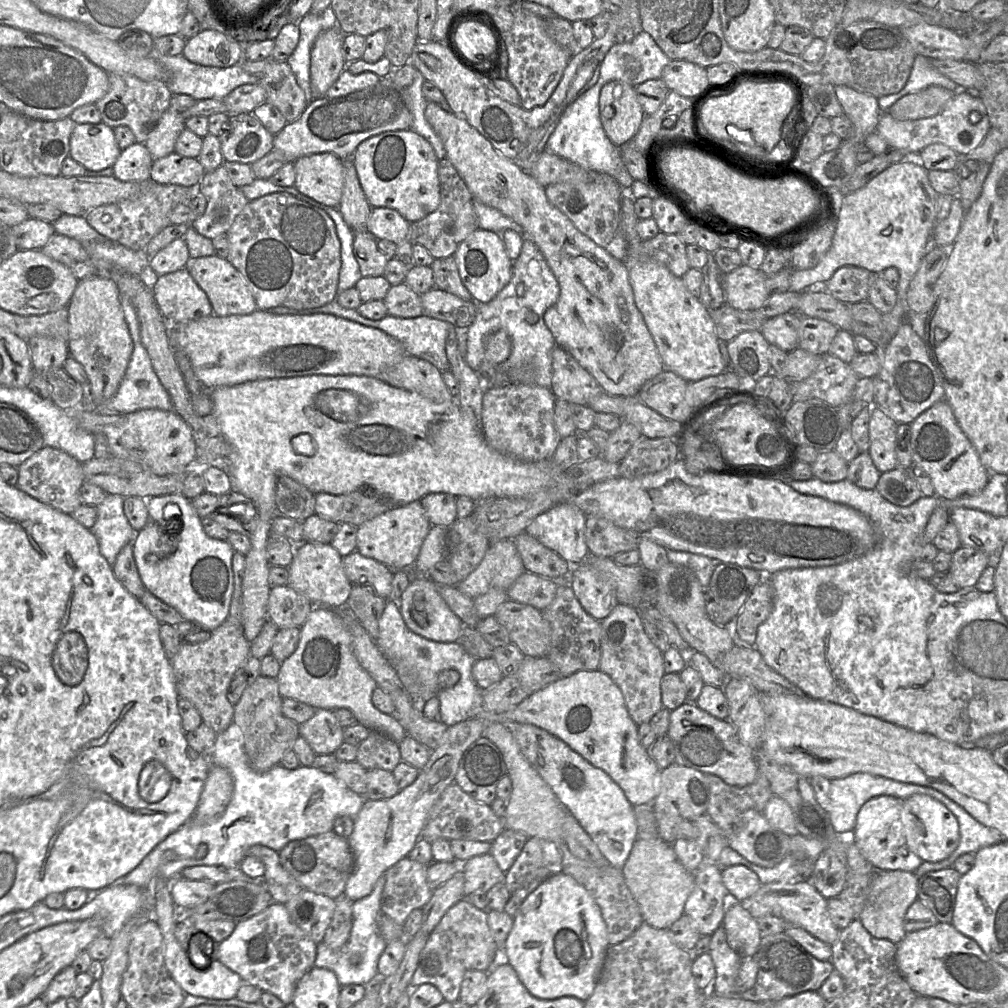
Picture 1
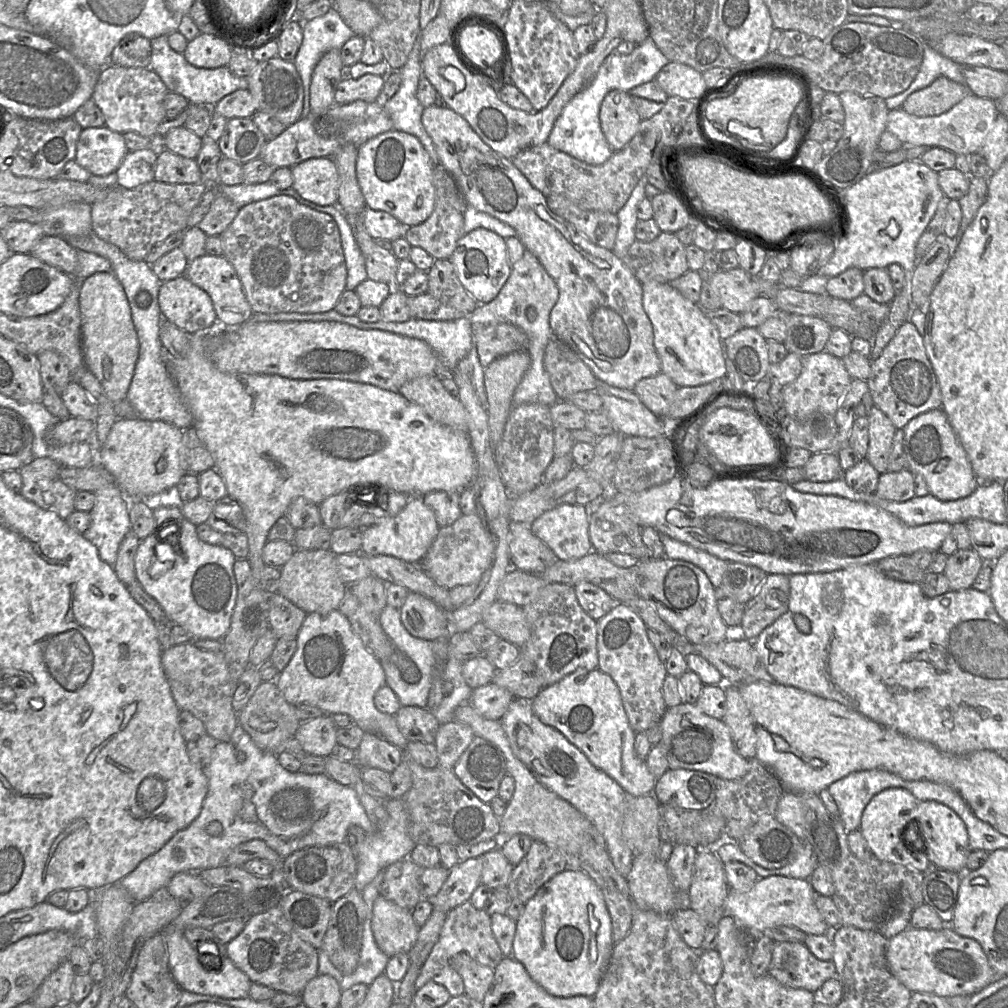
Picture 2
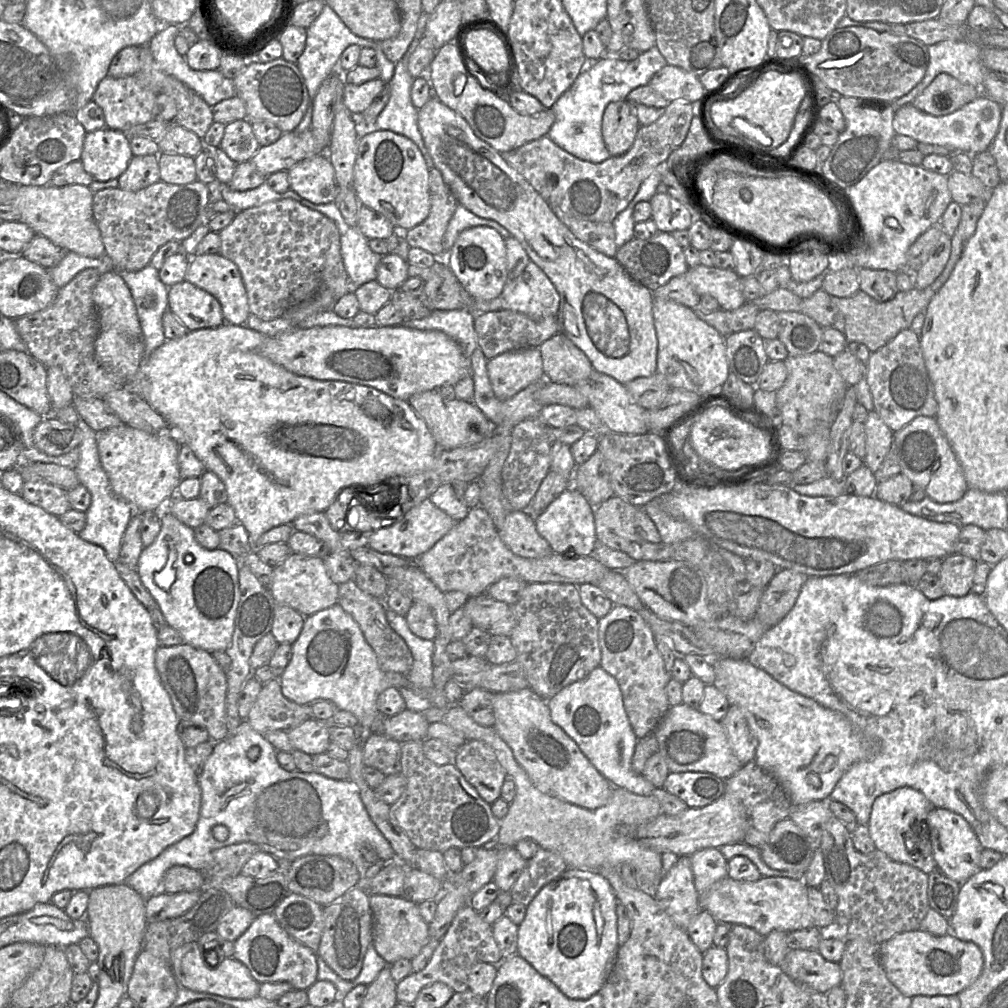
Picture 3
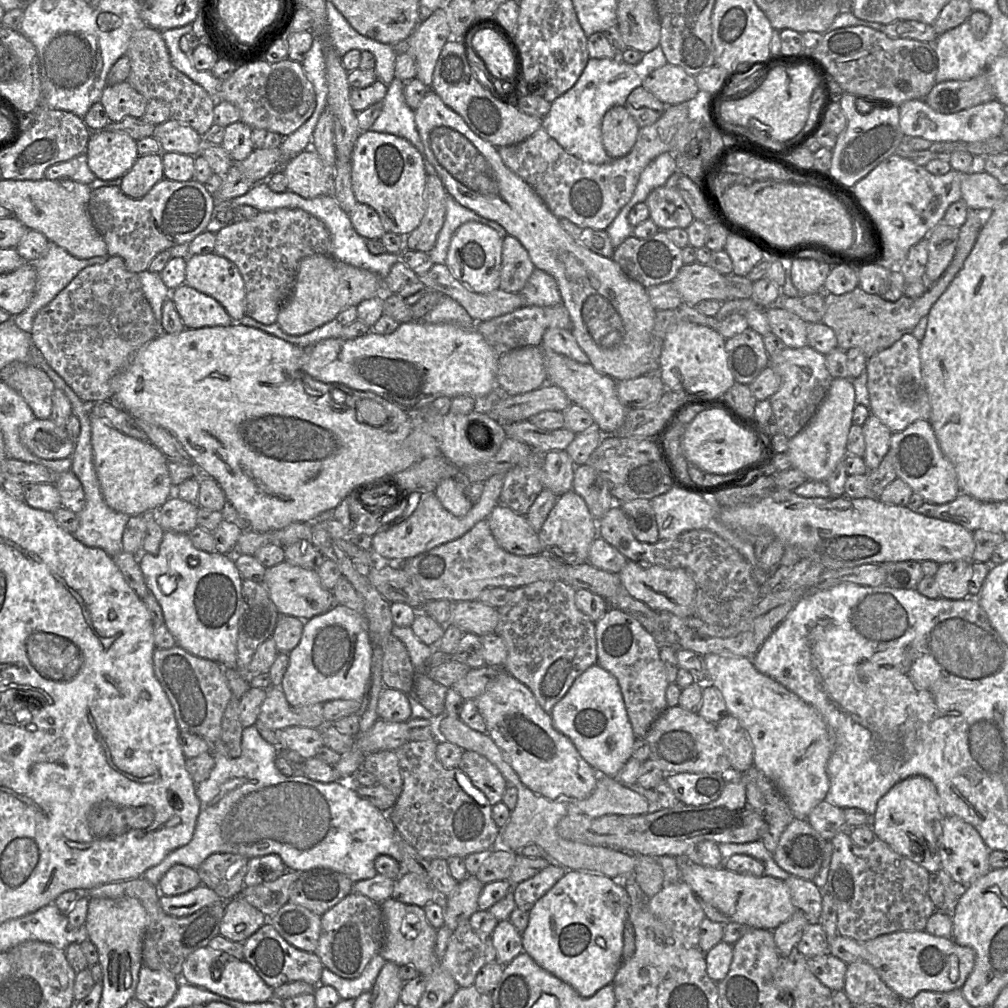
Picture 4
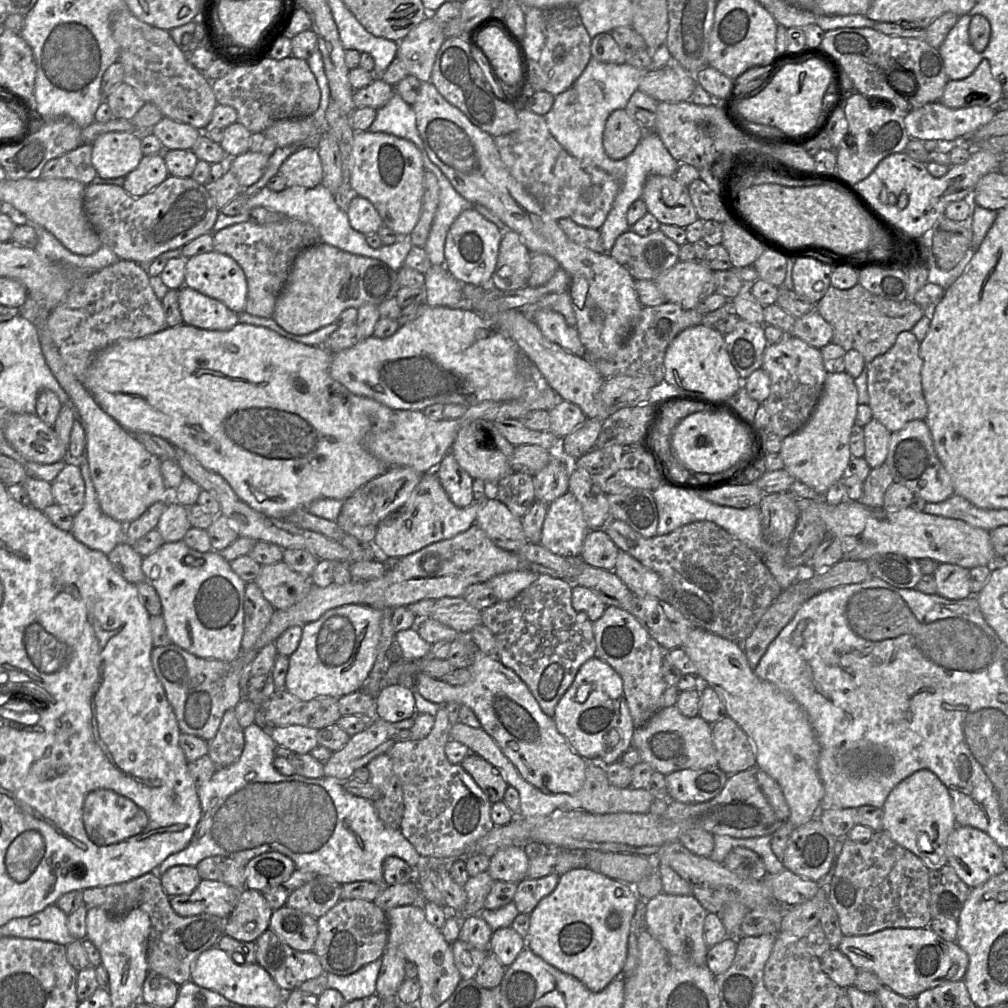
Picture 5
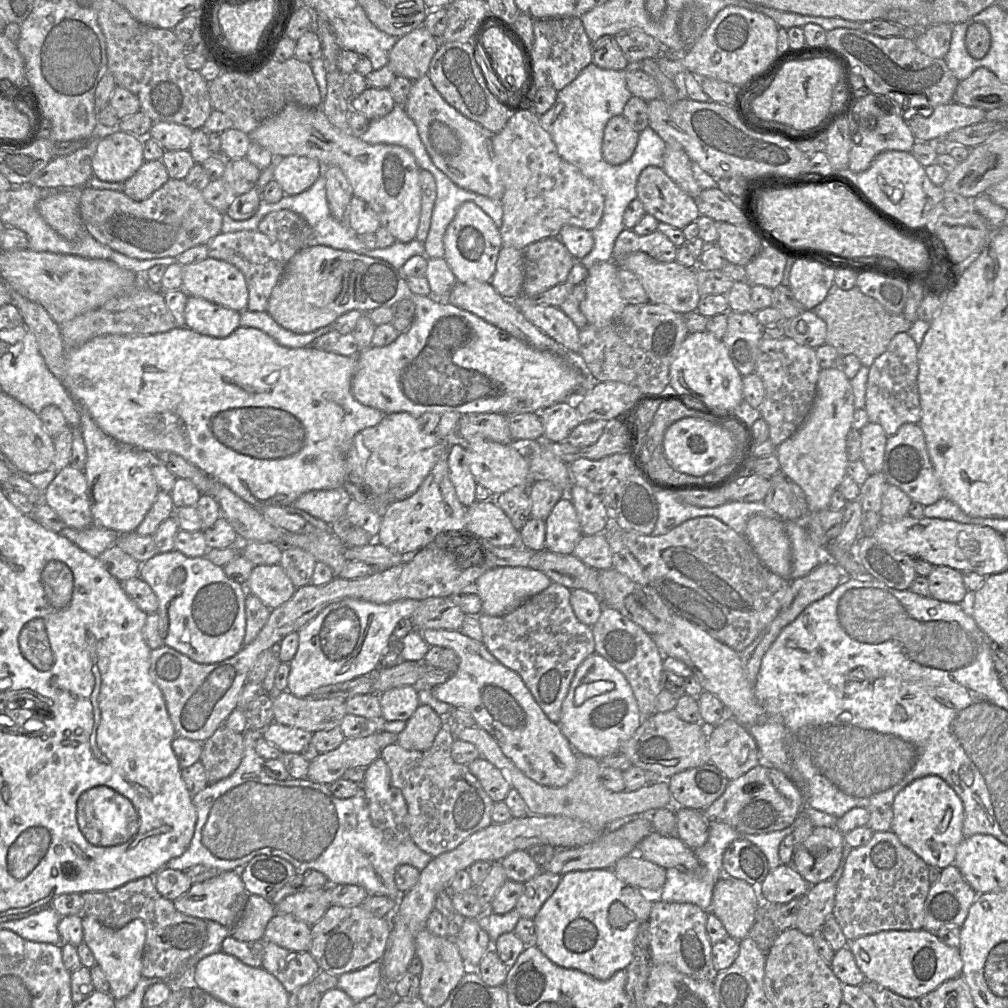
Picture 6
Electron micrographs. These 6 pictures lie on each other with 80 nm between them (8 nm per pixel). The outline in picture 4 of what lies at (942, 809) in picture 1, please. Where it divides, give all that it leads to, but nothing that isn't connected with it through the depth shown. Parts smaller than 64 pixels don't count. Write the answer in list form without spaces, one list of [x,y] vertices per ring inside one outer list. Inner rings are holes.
[[[944,816],[940,821],[940,826],[941,833],[937,838],[937,843],[941,870],[964,886],[968,886],[991,870],[988,862],[991,850],[971,824],[958,817]]]

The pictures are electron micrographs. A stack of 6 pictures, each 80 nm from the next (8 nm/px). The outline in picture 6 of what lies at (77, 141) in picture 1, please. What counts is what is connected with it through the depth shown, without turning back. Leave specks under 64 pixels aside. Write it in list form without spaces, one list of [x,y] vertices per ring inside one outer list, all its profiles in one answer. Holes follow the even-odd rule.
[[[116,129],[104,136],[92,158],[95,177],[105,182],[125,182],[144,163],[143,139]]]

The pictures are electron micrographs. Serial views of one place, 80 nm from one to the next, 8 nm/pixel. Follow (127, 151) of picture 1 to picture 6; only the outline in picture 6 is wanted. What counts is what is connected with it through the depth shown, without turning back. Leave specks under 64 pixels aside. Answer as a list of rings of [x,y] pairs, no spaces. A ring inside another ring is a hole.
[[[162,160],[144,161],[124,182],[124,193],[132,200],[142,201],[164,185],[169,178]]]

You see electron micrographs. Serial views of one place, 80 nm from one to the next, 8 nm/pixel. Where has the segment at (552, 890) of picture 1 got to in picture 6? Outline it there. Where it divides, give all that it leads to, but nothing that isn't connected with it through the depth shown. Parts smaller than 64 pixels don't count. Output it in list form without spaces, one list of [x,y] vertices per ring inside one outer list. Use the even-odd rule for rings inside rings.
[[[612,869],[567,872],[533,918],[535,945],[558,966],[607,980],[630,964],[639,926],[648,921],[653,901],[661,900],[660,890],[646,892],[626,884]]]

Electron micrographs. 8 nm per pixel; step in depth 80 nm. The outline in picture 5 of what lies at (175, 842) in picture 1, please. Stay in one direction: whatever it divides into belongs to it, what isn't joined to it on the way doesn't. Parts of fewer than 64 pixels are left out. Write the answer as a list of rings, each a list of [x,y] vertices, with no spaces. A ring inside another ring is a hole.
[[[252,723],[243,732],[244,748],[239,759],[217,769],[205,784],[197,788],[201,816],[190,842],[181,851],[169,855],[158,866],[157,874],[163,874],[176,865],[195,867],[207,857],[225,856],[248,862],[266,852],[280,852],[294,862],[296,870],[328,876],[342,885],[356,881],[385,885],[383,861],[390,856],[401,858],[413,868],[416,867],[421,855],[400,829],[389,828],[380,820],[371,800],[347,792],[337,778],[280,774],[273,766],[276,757],[274,750],[278,744],[269,731]]]

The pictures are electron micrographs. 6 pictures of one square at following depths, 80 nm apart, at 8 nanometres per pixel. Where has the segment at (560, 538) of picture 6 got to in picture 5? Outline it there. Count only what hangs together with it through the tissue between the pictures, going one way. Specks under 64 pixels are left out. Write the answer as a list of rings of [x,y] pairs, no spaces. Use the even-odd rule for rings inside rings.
[[[567,491],[549,504],[539,544],[555,555],[576,560],[588,532],[581,504]]]

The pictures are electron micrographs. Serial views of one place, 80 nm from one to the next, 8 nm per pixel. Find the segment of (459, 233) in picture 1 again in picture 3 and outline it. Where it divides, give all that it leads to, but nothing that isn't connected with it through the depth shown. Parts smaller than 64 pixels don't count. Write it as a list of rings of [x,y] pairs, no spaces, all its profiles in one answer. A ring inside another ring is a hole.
[[[436,168],[429,171],[430,212],[419,225],[404,231],[410,247],[421,248],[445,260],[443,238],[458,202]]]

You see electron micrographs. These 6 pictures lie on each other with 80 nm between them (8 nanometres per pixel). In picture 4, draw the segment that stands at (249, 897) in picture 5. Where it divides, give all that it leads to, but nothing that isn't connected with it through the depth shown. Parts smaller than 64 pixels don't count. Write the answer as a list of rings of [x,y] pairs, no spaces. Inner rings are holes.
[[[241,896],[226,903],[219,934],[233,942],[244,942],[268,921],[268,917]]]

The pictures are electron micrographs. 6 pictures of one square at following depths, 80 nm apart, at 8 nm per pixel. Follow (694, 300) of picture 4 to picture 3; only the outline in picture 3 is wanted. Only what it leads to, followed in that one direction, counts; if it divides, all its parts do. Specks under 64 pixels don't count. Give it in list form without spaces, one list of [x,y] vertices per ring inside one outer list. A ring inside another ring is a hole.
[[[700,264],[689,268],[683,275],[686,276],[687,280],[700,296],[708,294],[715,297],[723,310],[734,311],[747,302],[741,291],[741,277],[734,270],[720,269],[714,266],[706,267]]]

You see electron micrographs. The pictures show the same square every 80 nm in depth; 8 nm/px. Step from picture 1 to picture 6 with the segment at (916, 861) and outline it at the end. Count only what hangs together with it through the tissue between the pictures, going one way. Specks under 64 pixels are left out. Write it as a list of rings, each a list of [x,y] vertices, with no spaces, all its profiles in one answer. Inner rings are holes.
[[[939,776],[918,778],[897,793],[892,804],[891,831],[928,866],[943,869],[954,864],[956,850],[964,838],[964,807],[956,792]]]

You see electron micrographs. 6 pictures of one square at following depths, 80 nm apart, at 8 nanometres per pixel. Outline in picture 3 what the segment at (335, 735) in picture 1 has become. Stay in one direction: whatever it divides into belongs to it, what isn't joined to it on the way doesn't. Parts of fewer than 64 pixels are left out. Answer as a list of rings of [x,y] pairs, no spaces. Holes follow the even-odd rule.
[[[309,719],[287,732],[293,748],[310,756],[326,753],[330,741],[330,723]]]

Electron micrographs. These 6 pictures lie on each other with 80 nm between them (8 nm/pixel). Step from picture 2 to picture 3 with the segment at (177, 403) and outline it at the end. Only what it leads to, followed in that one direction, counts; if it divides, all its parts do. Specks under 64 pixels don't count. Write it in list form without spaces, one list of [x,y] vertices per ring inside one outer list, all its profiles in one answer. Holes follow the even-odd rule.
[[[150,264],[139,271],[115,270],[130,289],[144,339],[145,358],[164,341],[162,318],[168,309],[168,287]]]

